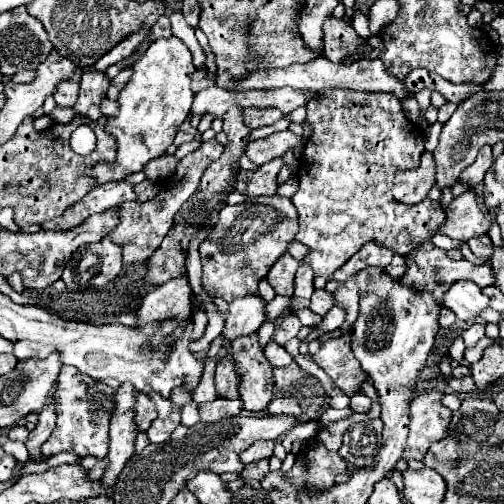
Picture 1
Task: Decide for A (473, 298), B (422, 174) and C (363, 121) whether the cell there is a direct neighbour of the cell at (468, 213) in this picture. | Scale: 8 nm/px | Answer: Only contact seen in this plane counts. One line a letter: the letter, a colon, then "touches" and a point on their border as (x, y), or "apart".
A: apart
B: apart
C: touches (443, 220)

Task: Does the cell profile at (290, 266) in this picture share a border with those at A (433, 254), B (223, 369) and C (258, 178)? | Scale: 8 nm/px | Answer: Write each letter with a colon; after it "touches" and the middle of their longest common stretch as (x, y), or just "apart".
A: apart
B: apart
C: apart

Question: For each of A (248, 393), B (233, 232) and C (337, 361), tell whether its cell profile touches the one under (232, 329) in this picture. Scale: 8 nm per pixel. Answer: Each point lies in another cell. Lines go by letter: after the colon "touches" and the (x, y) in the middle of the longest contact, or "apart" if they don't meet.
A: touches (243, 336)
B: touches (244, 297)
C: apart

